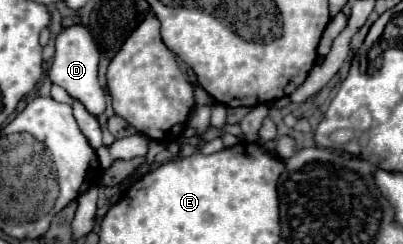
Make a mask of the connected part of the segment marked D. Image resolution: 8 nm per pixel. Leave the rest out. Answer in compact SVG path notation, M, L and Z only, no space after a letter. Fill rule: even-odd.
M73 25L69 29L65 29L55 43L55 57L49 69L49 79L63 87L69 97L73 97L75 101L83 103L85 109L91 115L101 115L105 111L105 93L99 85L98 65L100 60L100 50L92 37L90 31L81 27L81 25Z

